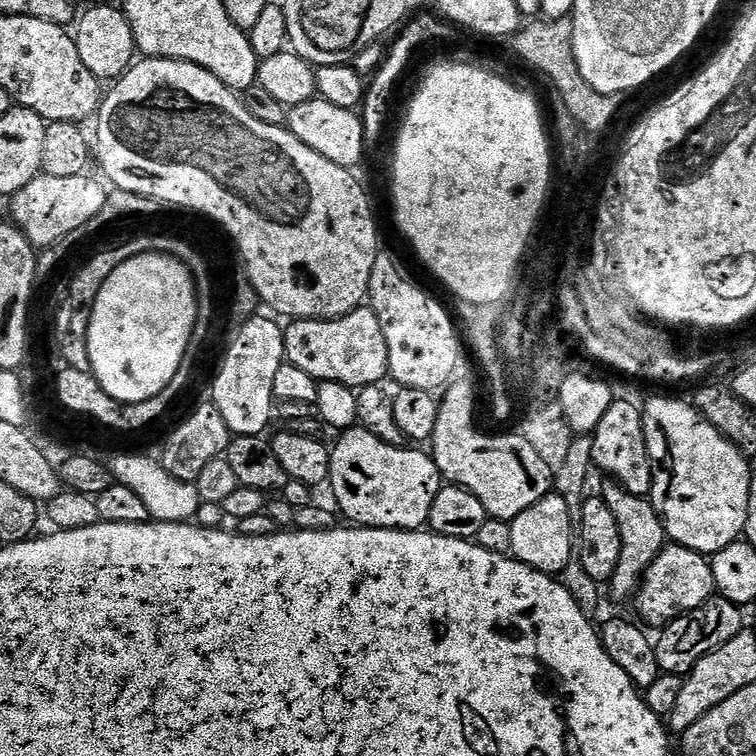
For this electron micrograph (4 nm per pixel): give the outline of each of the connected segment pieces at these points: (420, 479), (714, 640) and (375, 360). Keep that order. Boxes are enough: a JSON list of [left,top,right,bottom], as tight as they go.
[[327,427,442,530],[654,594,745,676],[284,307,388,390]]

